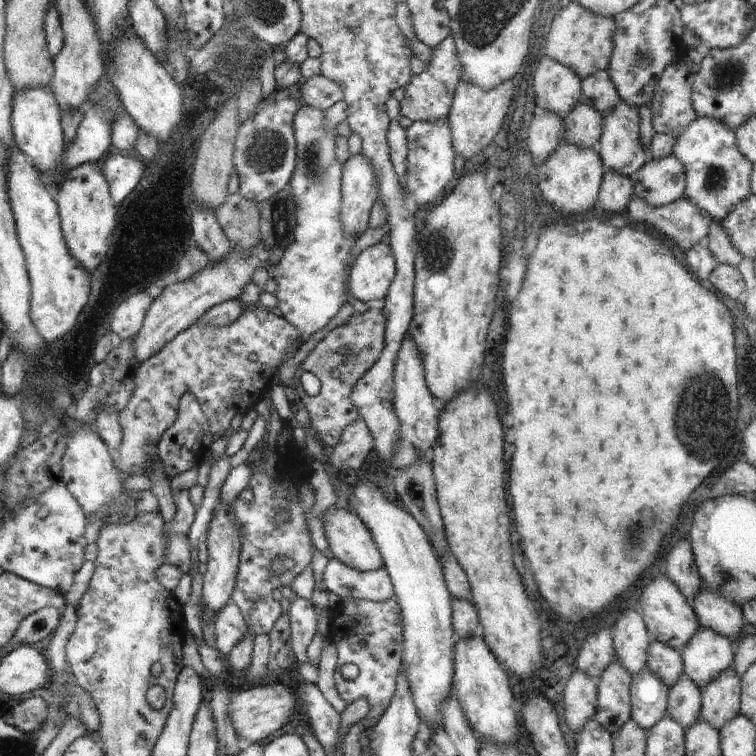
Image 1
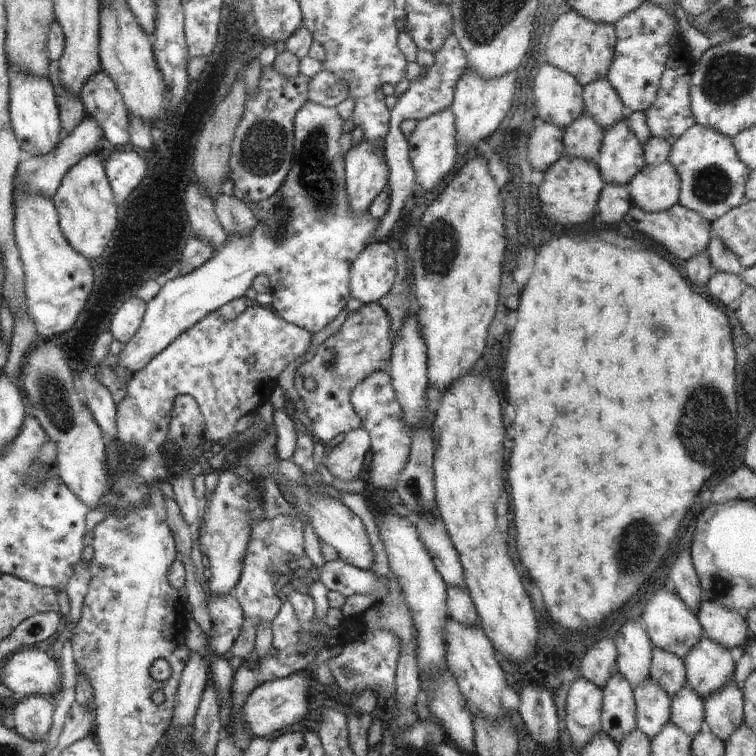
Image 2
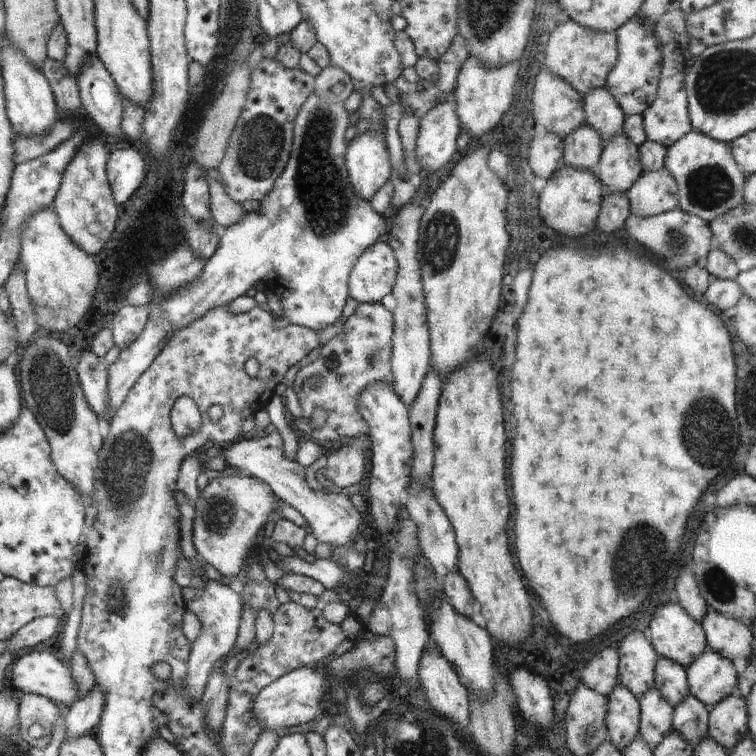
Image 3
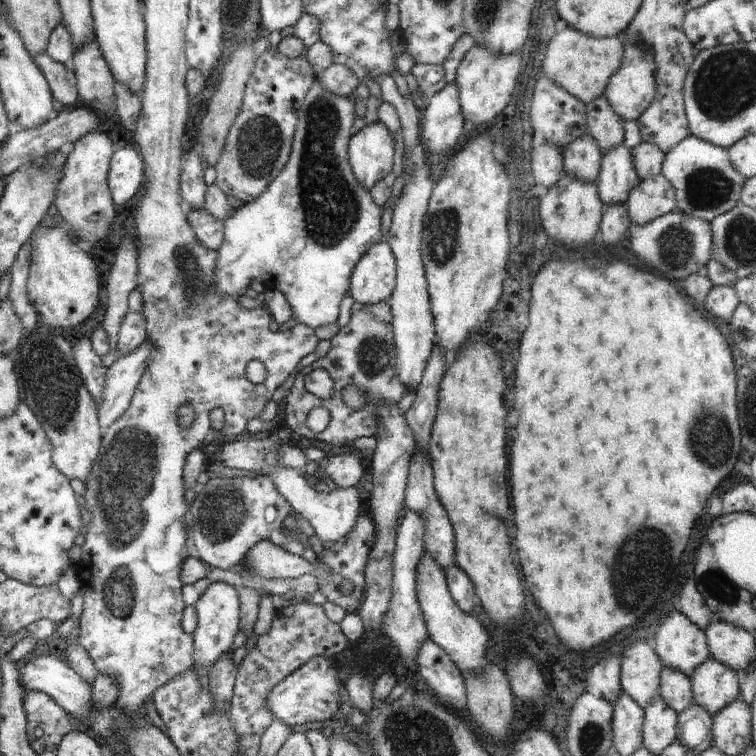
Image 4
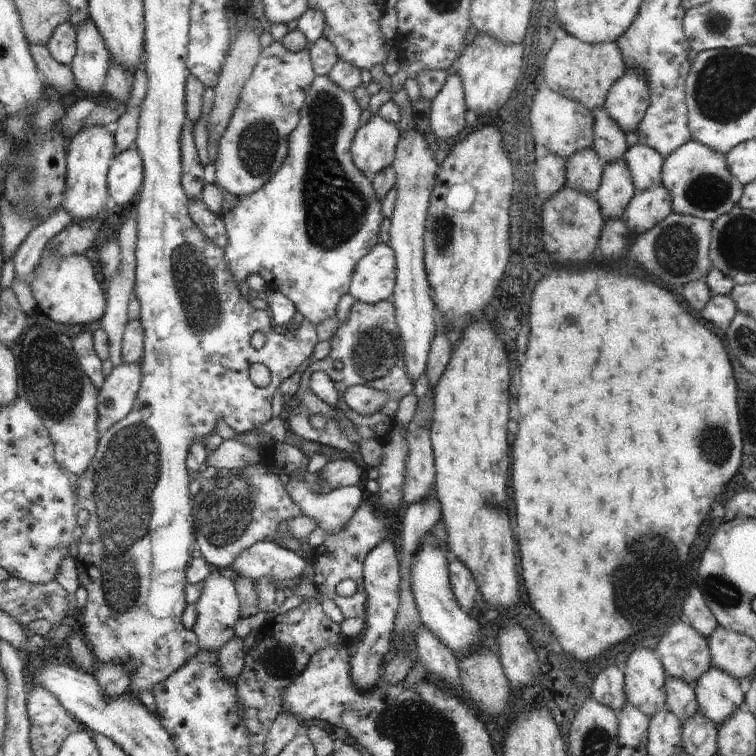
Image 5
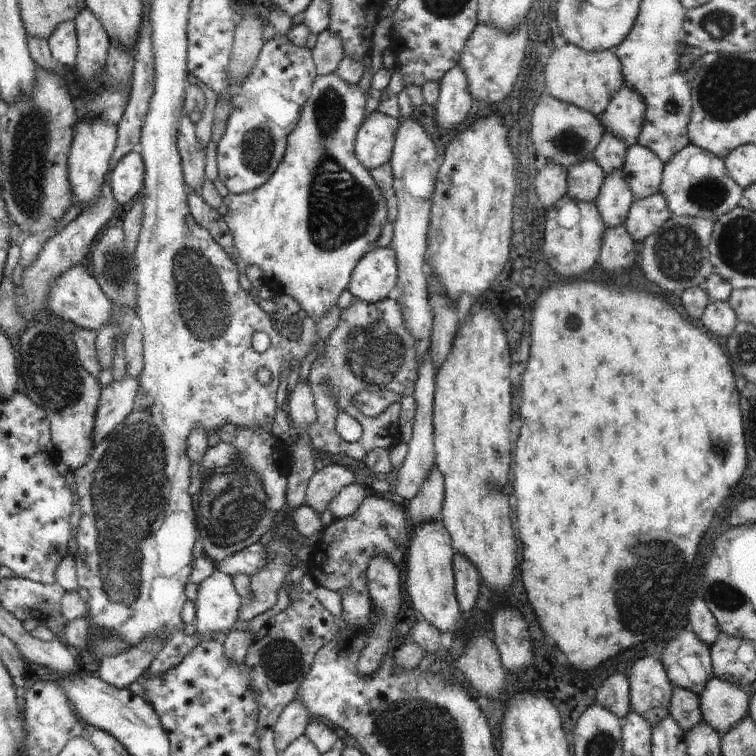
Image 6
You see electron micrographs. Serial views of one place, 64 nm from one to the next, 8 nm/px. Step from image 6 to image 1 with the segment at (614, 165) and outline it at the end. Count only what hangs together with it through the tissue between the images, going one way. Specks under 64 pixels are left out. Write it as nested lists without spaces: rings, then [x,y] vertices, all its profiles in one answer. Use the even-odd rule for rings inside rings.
[[[598,71],[594,75],[582,79],[581,91],[585,103],[597,110],[602,118],[607,117],[622,102],[612,79],[606,71]]]

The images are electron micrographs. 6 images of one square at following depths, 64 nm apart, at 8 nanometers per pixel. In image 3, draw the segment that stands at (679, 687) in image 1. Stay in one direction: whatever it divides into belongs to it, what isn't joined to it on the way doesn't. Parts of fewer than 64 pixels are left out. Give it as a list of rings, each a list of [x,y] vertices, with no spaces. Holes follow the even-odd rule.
[[[692,694],[684,698],[674,707],[672,729],[697,747],[708,736],[710,709]]]

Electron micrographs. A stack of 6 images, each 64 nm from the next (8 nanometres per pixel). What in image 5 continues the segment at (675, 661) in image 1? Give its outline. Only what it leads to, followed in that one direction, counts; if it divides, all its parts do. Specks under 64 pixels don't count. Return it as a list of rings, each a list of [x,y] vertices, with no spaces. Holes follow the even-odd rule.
[[[666,676],[664,692],[666,692],[667,710],[670,710],[681,722],[694,716],[694,712],[699,712],[694,689],[684,680]]]

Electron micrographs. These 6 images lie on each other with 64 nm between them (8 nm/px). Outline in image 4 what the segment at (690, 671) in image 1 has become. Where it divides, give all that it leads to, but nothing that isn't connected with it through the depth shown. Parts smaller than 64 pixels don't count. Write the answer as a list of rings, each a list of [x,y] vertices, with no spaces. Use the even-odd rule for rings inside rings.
[[[712,656],[694,668],[689,680],[695,704],[700,704],[710,717],[716,716],[726,704],[732,704],[732,700],[739,700],[737,671]]]

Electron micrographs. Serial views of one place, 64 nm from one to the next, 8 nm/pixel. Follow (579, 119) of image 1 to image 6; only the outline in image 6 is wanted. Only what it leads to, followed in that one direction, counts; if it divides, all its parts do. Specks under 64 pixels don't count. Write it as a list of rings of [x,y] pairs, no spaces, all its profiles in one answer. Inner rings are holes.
[[[595,160],[567,167],[567,194],[578,202],[595,202],[604,181],[604,172]]]

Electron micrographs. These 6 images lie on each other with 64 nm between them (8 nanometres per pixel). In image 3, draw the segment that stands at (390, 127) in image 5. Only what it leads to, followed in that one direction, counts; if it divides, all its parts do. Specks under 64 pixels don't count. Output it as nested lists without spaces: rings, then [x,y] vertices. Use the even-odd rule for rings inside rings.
[[[366,131],[357,134],[348,144],[345,161],[352,188],[364,200],[369,200],[372,195],[390,178],[392,167],[390,155],[385,143],[385,133],[382,131]]]

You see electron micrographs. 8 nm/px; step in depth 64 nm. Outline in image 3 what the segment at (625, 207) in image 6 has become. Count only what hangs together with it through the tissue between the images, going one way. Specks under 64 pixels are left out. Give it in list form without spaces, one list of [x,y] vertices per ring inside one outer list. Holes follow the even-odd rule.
[[[620,133],[604,144],[594,173],[601,182],[602,194],[625,193],[644,173],[639,147]]]

